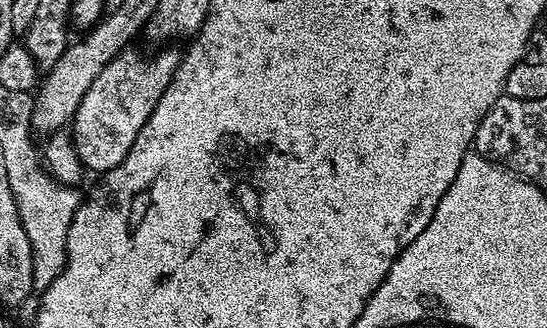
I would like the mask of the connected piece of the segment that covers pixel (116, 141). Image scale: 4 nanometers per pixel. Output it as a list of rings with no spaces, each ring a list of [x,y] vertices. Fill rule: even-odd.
[[[170,47],[162,48],[164,49],[155,57],[150,58],[146,58],[142,53],[130,53],[131,51],[119,53],[116,59],[112,59],[112,63],[108,63],[108,67],[104,67],[104,71],[100,71],[100,75],[96,75],[92,87],[88,87],[88,95],[80,99],[80,107],[72,122],[72,138],[74,149],[89,172],[91,169],[92,172],[98,173],[97,175],[104,175],[122,162],[132,143],[136,143],[140,127],[148,123],[148,115],[152,115],[156,103],[160,103],[160,95],[164,95],[168,83],[172,83],[172,75],[176,75],[176,67],[182,62],[182,53],[179,50],[166,49]]]

